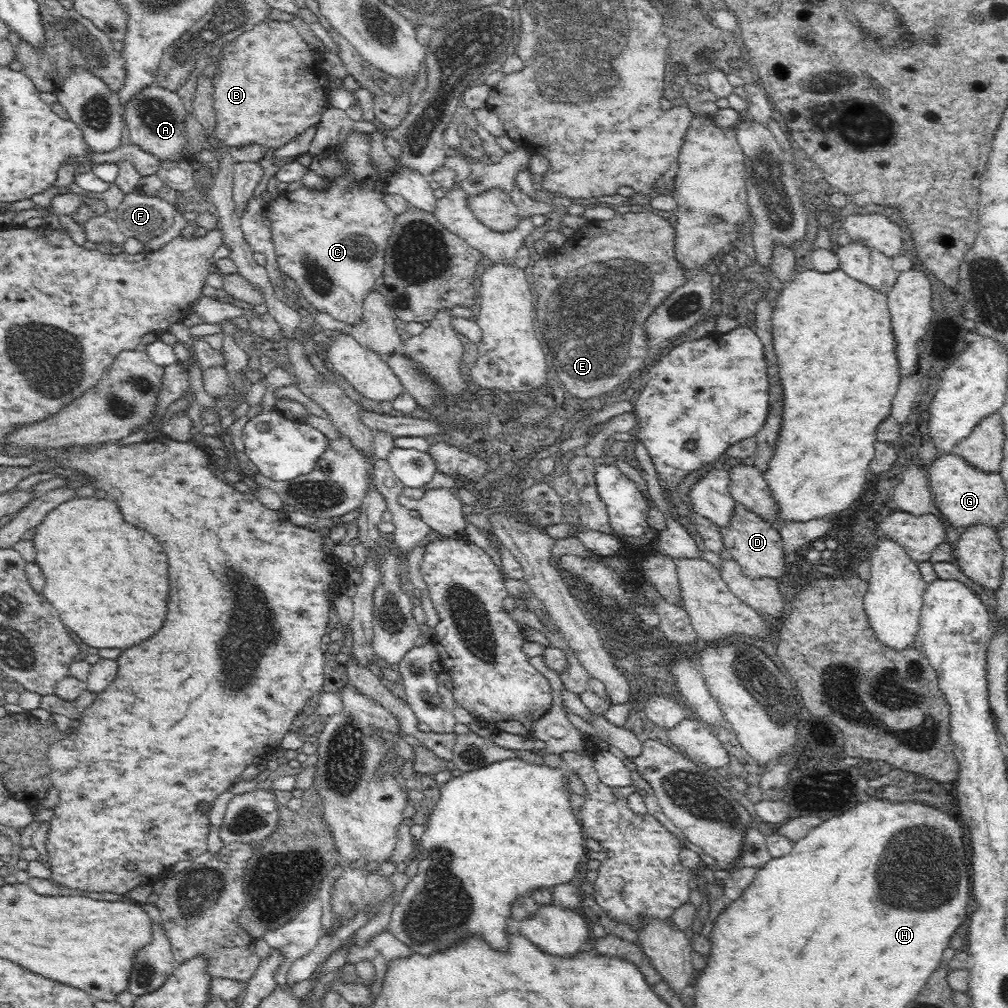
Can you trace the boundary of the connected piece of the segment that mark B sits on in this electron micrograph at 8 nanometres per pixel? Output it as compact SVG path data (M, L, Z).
M269 19L262 21L249 31L235 37L222 48L213 81L212 104L216 110L218 124L216 136L226 147L237 149L249 145L261 145L268 151L280 149L293 142L307 129L322 122L329 104L331 75L324 72L323 57L298 33L290 21Z

